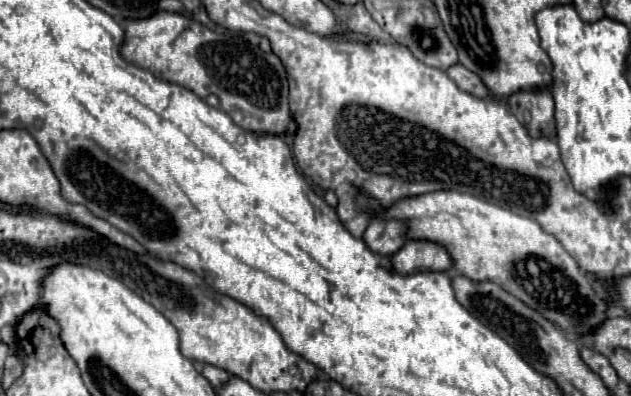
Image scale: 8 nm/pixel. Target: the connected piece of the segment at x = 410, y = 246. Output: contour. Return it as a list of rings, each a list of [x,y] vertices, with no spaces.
[[[405,240],[401,250],[391,256],[395,272],[443,272],[451,266],[451,256],[439,244],[427,240]]]

